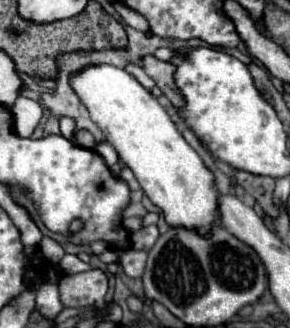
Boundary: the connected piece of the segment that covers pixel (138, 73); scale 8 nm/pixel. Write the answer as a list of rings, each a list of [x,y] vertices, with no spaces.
[[[130,64],[130,66],[126,66],[126,70],[146,88],[146,90],[152,90],[156,84],[154,84],[154,80],[144,72],[144,68],[140,68],[140,66],[136,66],[136,64]]]

